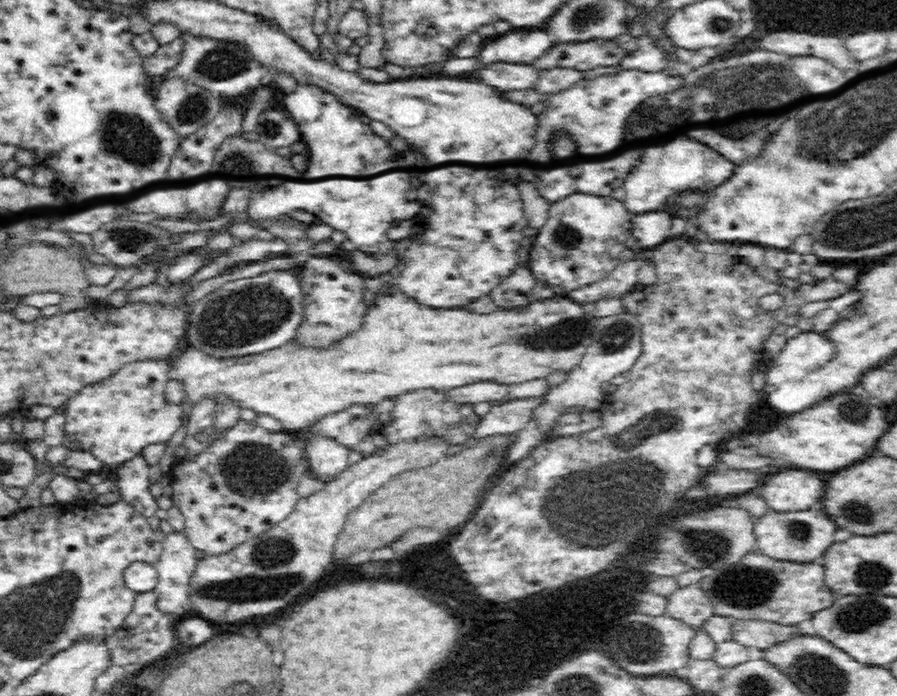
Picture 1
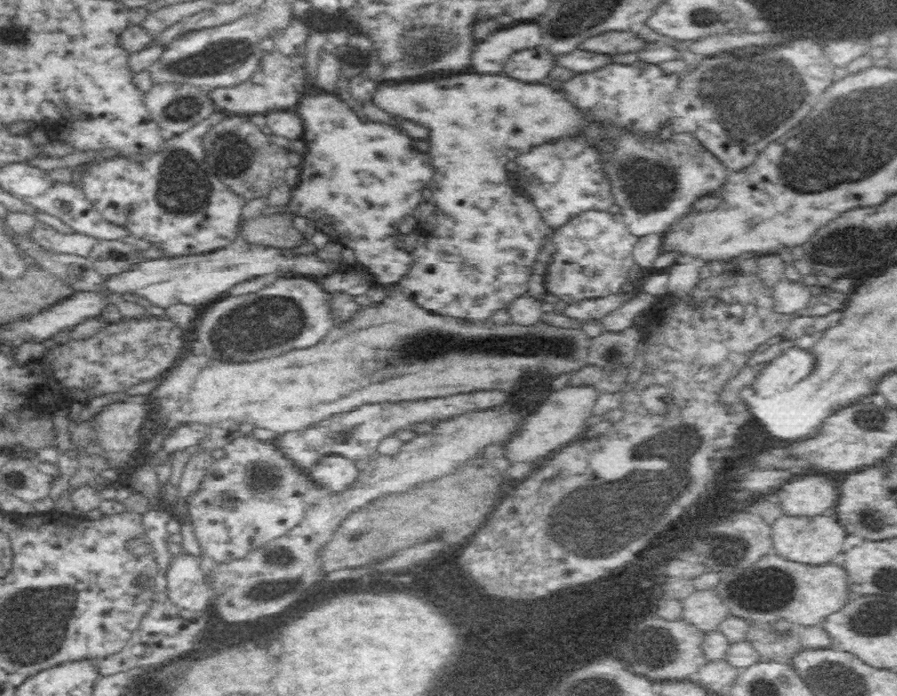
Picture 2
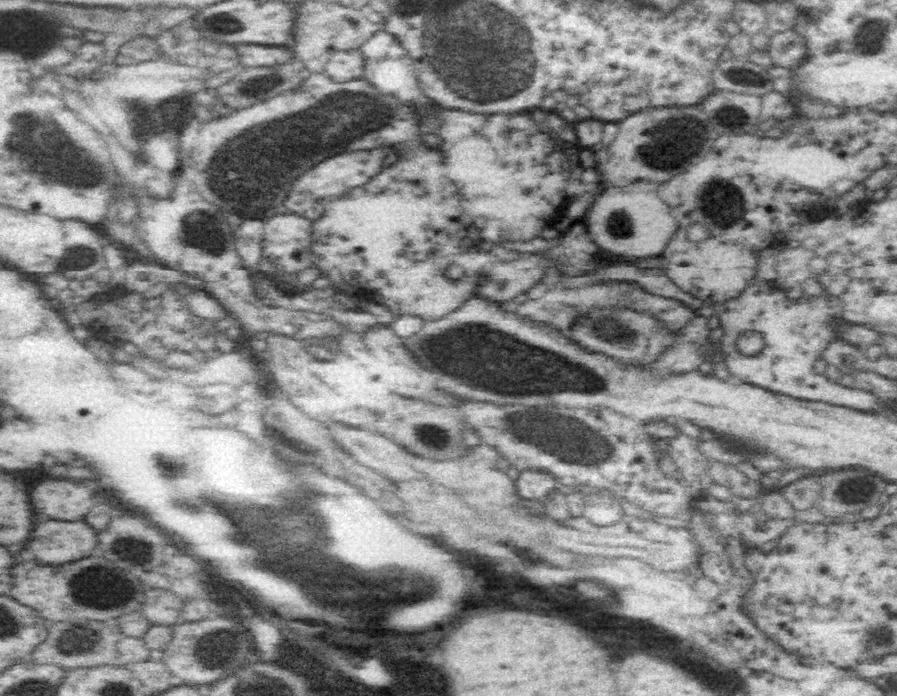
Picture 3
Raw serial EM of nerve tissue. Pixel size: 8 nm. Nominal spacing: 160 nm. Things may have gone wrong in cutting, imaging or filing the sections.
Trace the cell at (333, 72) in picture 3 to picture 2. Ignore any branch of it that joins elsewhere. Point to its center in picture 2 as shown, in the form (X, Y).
(533, 65)

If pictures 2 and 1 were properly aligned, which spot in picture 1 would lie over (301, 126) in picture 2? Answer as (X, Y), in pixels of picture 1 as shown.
(303, 134)

